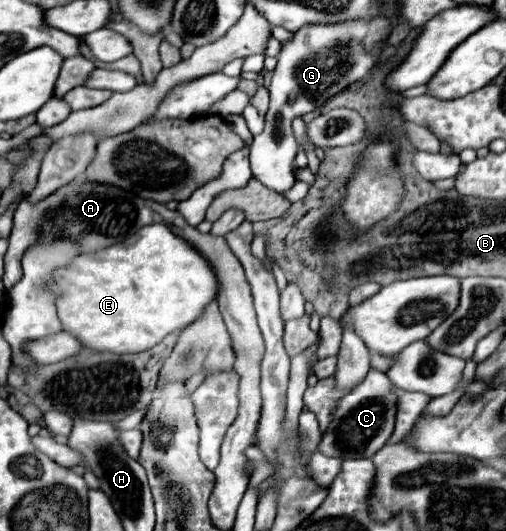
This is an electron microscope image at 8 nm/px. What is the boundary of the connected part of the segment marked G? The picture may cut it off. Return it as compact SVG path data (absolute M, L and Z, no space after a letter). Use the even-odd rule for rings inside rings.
M381 17L371 23L349 21L347 25L309 25L295 33L289 43L283 43L277 57L279 63L269 85L271 101L265 113L265 127L251 143L251 171L255 179L279 195L293 187L293 159L299 147L293 139L291 121L319 109L329 97L343 91L351 83L365 79L375 67L375 59L369 55L369 49L387 39L389 29L391 25L387 25L387 19Z

